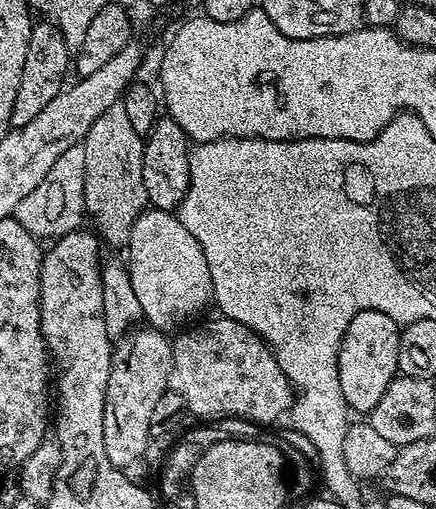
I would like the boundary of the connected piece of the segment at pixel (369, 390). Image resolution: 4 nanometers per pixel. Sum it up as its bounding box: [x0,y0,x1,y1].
[338,310,401,412]

